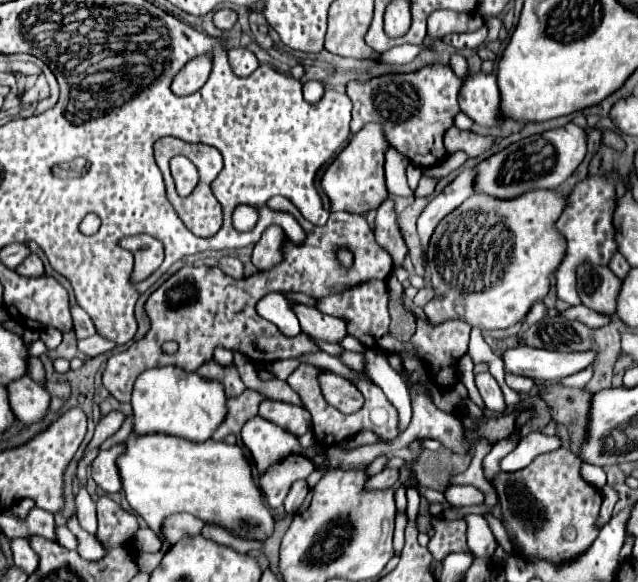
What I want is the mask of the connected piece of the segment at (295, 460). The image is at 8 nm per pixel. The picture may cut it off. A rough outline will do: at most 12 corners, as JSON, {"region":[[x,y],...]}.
{"region":[[287,455],[261,477],[269,507],[279,509],[297,479],[315,469],[303,455]]}

